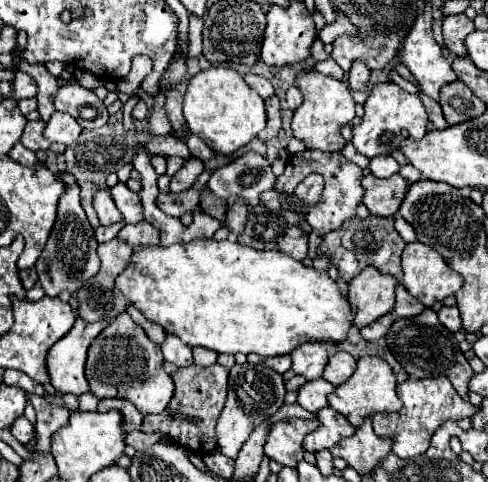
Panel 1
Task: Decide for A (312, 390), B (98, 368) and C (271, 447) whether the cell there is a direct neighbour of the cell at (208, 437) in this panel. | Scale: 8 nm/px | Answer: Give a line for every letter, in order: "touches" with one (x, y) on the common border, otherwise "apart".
A: apart
B: touches (169, 400)
C: apart

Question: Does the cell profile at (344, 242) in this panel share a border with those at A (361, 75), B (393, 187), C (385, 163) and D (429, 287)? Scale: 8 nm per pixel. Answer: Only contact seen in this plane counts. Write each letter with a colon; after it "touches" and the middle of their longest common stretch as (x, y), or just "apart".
A: apart
B: touches (381, 216)
C: apart
D: touches (400, 261)

